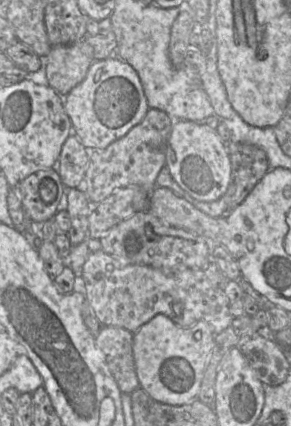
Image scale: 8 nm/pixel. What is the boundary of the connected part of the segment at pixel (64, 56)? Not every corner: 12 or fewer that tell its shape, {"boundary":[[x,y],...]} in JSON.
{"boundary":[[86,40],[52,46],[49,86],[65,97],[94,61]]}

